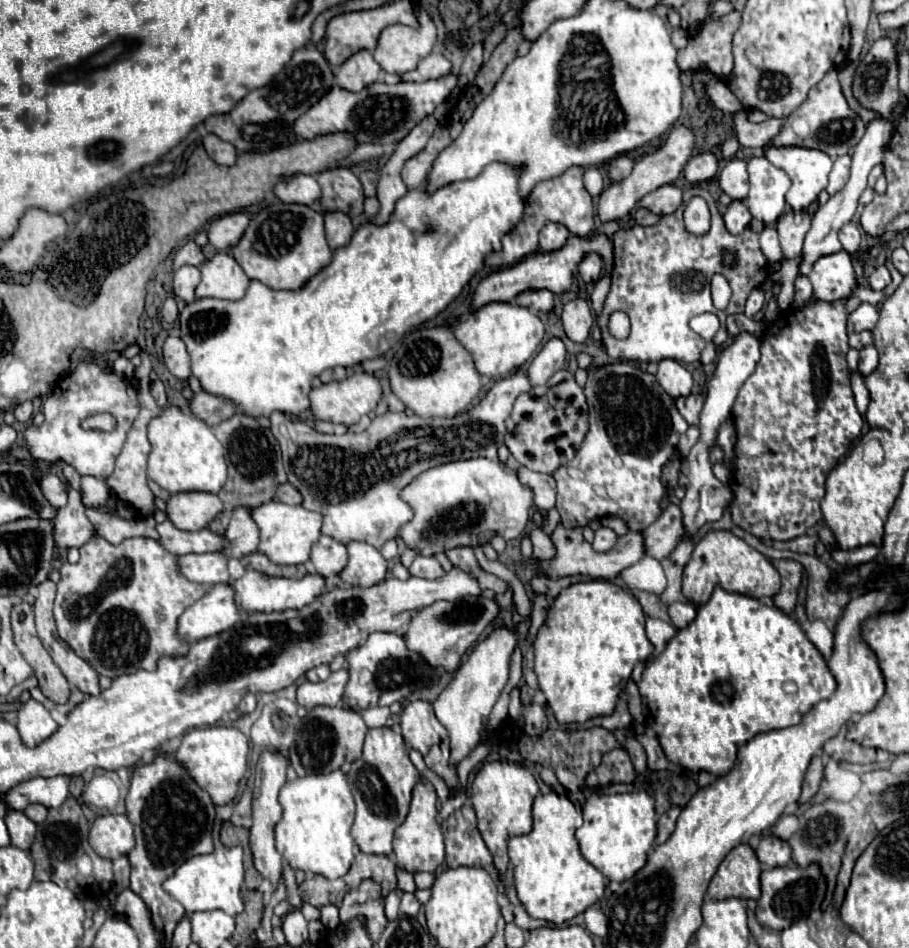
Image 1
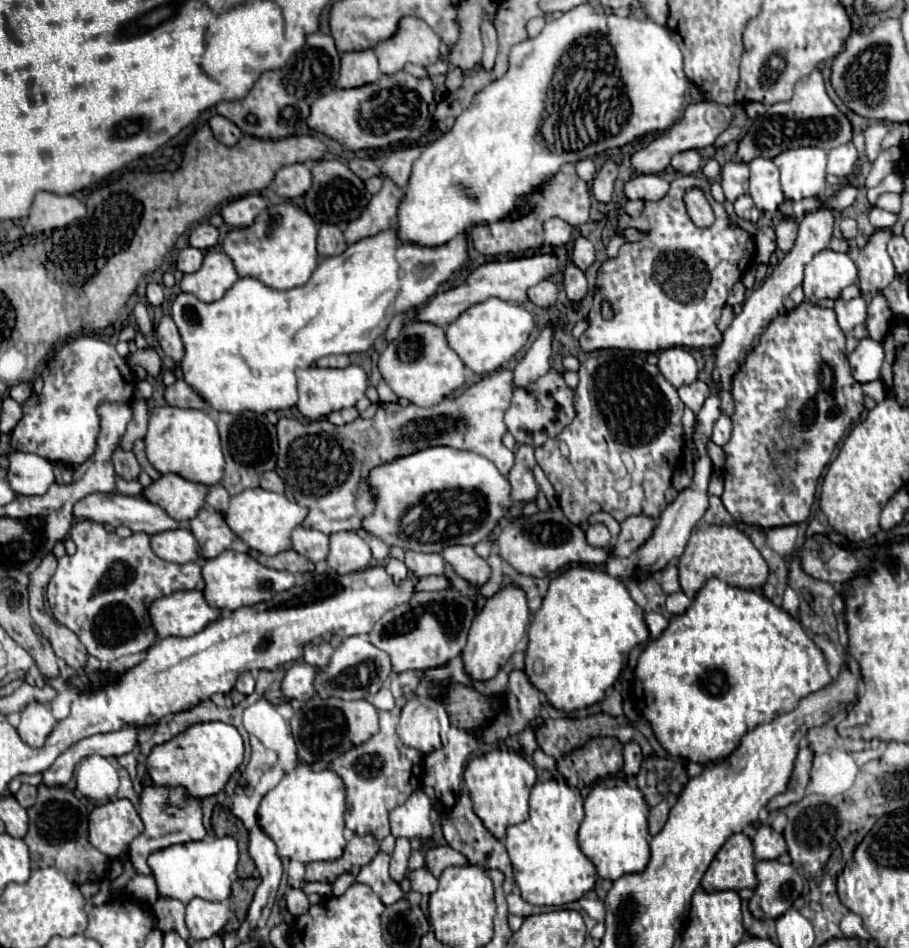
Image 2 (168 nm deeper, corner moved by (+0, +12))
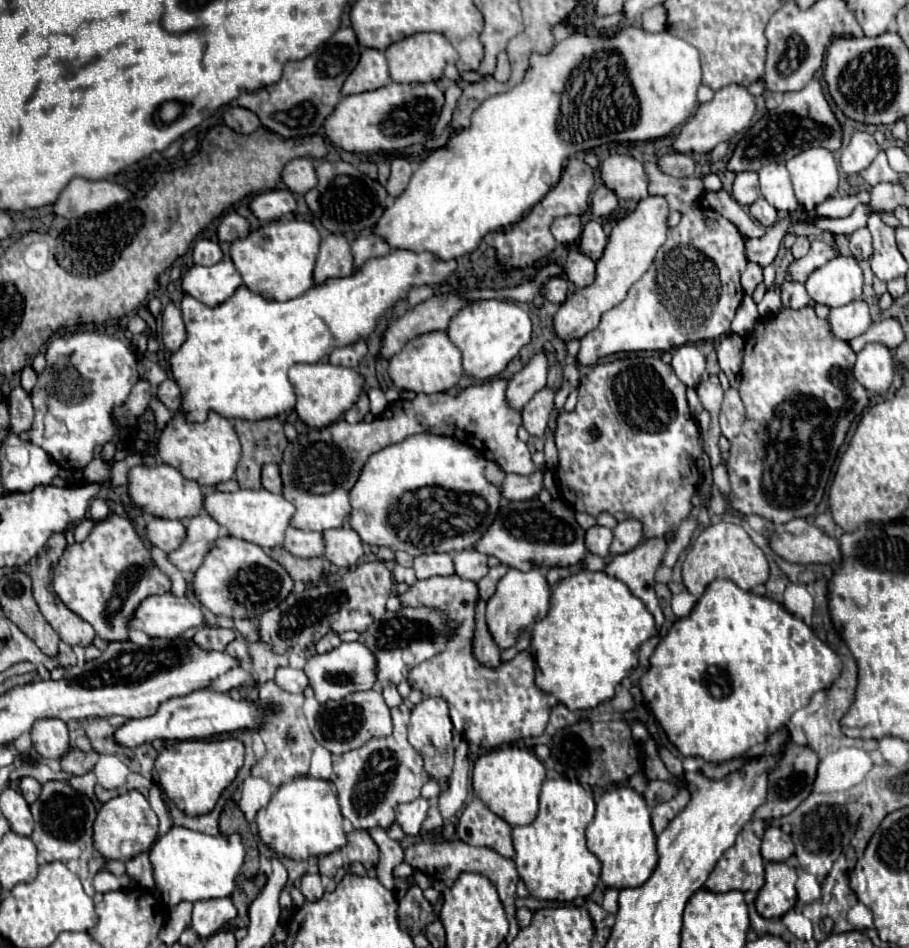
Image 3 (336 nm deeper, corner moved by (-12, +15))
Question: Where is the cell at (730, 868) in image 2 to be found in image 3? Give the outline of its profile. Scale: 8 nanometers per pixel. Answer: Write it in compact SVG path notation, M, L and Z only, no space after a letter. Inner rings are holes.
M741 829L735 845L727 849L715 865L705 887L713 893L725 891L759 891L763 881L763 857L759 853L761 839L751 829Z

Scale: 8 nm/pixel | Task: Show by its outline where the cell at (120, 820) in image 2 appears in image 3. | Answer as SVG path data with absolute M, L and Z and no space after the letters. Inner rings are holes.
M127 791L123 795L109 799L99 809L97 819L93 823L93 845L107 861L109 859L129 861L131 857L149 851L149 847L157 839L157 829L159 829L159 821L149 801L139 791Z

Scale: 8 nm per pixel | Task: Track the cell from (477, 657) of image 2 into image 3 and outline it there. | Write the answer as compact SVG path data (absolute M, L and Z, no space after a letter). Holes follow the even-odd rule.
M531 565L529 571L509 569L497 583L495 595L487 601L487 625L489 631L499 645L499 649L507 649L517 641L521 629L531 629L535 621L543 619L549 611L549 595L551 587L545 579L545 573L539 565Z

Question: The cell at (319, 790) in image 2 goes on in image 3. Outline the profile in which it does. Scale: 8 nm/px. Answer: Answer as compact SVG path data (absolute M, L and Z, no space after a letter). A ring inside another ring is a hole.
M295 777L293 781L281 785L271 801L257 811L255 817L259 839L281 857L293 861L305 861L309 857L319 857L333 853L345 845L347 837L341 829L341 811L337 797L327 781Z

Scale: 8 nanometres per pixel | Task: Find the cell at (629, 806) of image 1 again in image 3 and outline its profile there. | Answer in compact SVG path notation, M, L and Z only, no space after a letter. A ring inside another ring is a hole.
M629 787L609 789L597 803L595 819L587 827L587 847L601 861L601 881L613 889L643 885L657 867L655 833L647 803Z

